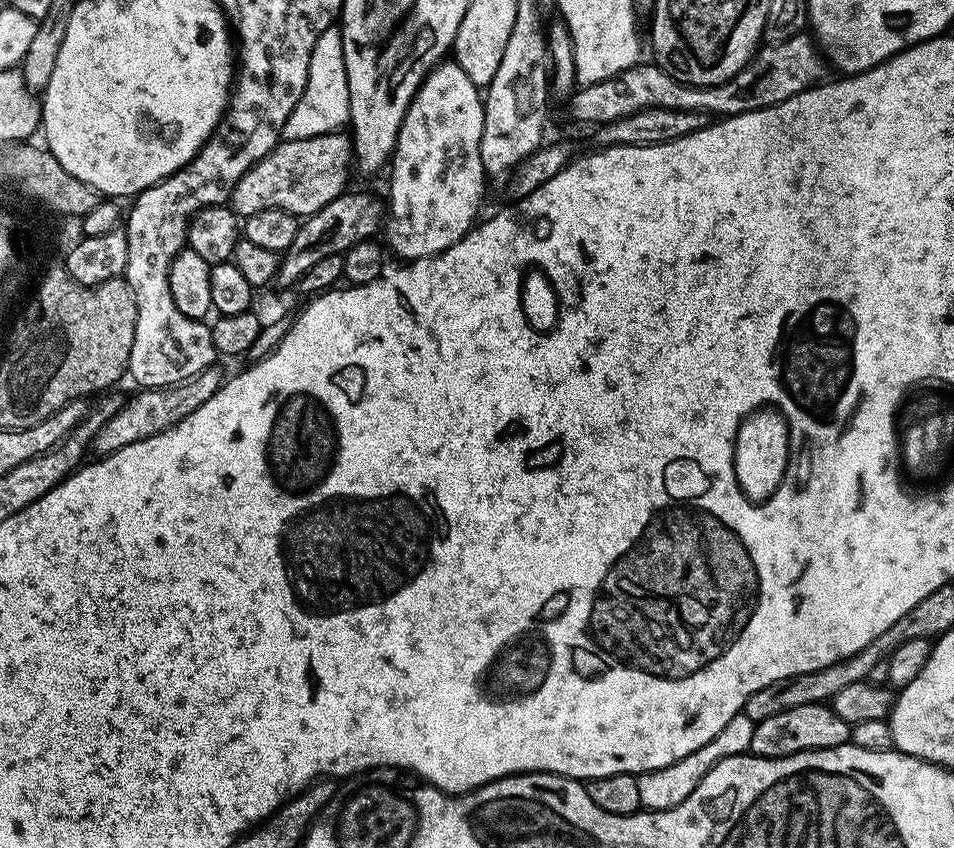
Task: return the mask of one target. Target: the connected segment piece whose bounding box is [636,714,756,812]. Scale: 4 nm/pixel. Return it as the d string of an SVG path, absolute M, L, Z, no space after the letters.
M737 714L730 718L730 722L726 722L726 726L722 726L722 730L717 736L710 738L710 742L706 742L706 746L694 750L694 754L686 754L686 758L665 768L639 773L636 776L636 781L638 782L638 798L641 805L654 812L665 812L667 808L677 808L682 801L690 798L694 786L698 786L698 782L702 778L706 778L706 774L714 765L722 762L722 758L742 756L749 751L750 738L754 738L755 729L756 724L749 716Z

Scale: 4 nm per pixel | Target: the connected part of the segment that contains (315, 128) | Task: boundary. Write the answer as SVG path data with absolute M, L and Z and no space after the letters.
M333 26L321 34L318 42L314 42L306 90L302 98L298 98L298 106L294 106L290 118L284 123L283 139L314 138L327 132L339 132L349 123L349 110L350 90L344 61L342 31L339 27Z

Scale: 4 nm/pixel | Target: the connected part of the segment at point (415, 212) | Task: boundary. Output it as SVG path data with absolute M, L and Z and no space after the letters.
M441 62L437 64L422 82L420 89L414 94L414 98L406 110L406 118L398 130L396 148L390 157L392 177L388 180L388 196L386 195L386 212L388 217L382 225L382 237L384 236L385 240L383 240L383 243L387 245L390 252L390 247L392 247L393 254L401 256L401 261L411 262L421 260L427 256L444 252L450 246L454 246L459 242L467 232L472 231L474 225L477 223L478 217L481 215L481 213L479 214L480 203L484 200L484 181L486 181L481 155L479 154L479 143L482 142L483 116L484 102L481 89L474 82L470 82L470 78L466 78L466 70L462 70L462 66L458 66L455 62Z

